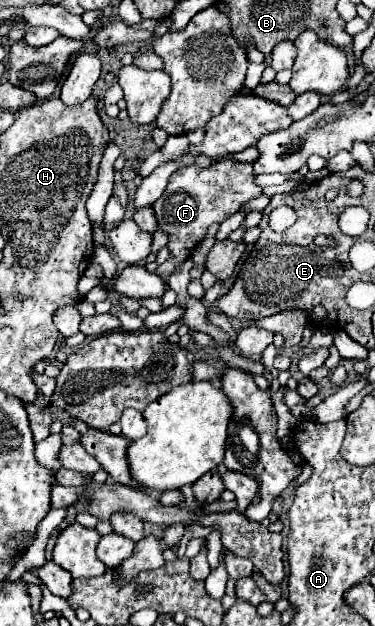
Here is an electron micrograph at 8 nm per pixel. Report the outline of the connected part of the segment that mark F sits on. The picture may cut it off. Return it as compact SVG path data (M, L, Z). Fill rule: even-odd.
M221 160L221 162L215 162L215 164L213 164L211 168L207 168L207 170L197 168L197 166L187 166L187 168L175 170L175 172L171 174L171 180L169 180L169 184L167 184L167 188L165 188L165 192L163 192L163 196L161 196L159 200L155 200L155 204L153 204L153 214L155 214L155 218L157 218L157 228L159 228L161 232L167 232L167 236L169 236L169 242L167 242L169 260L167 260L165 264L158 265L157 270L155 270L155 274L161 276L165 284L169 282L169 276L171 276L171 274L179 268L179 264L183 262L183 250L195 248L195 246L203 240L203 236L205 236L209 224L213 224L213 222L219 222L219 224L221 224L225 218L229 218L231 214L235 214L241 204L245 204L247 200L257 198L257 196L261 194L261 188L255 186L255 182L253 182L253 180L255 180L255 174L253 174L253 166L251 166L251 164L241 164L241 162L235 162L235 160ZM221 162L229 162L229 176L227 176L227 178L225 178L225 176L219 178L219 176L215 174L215 166L221 164Z

